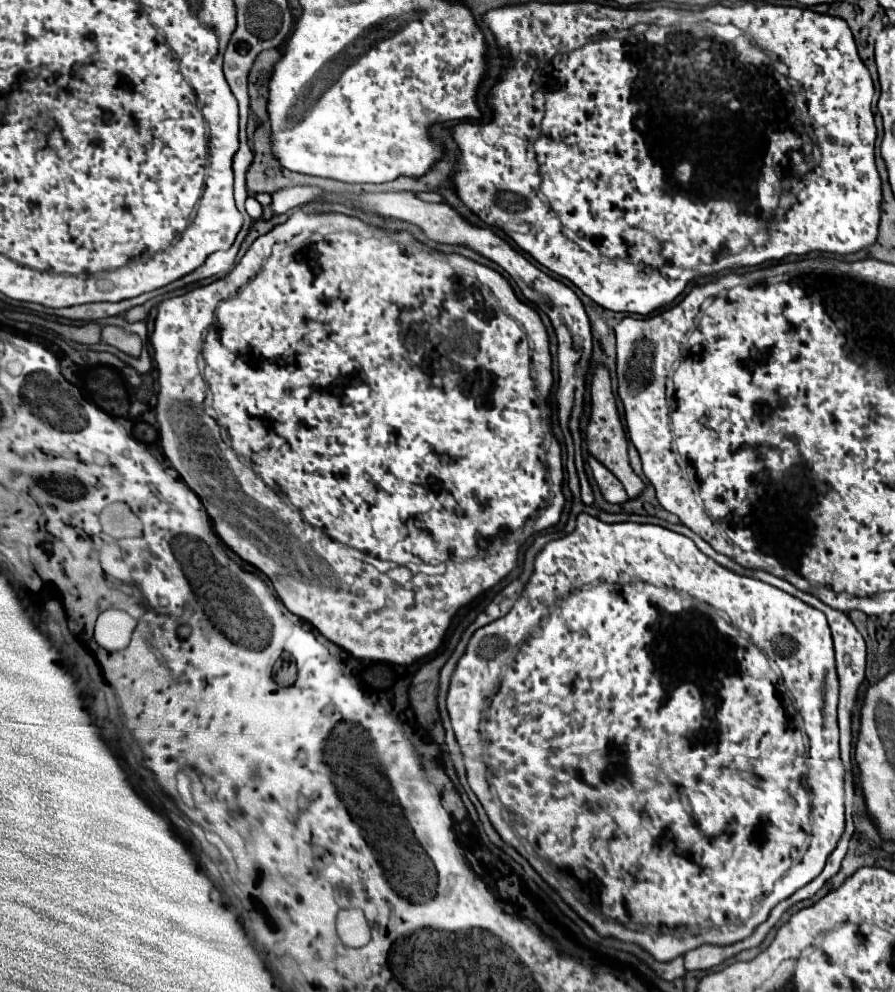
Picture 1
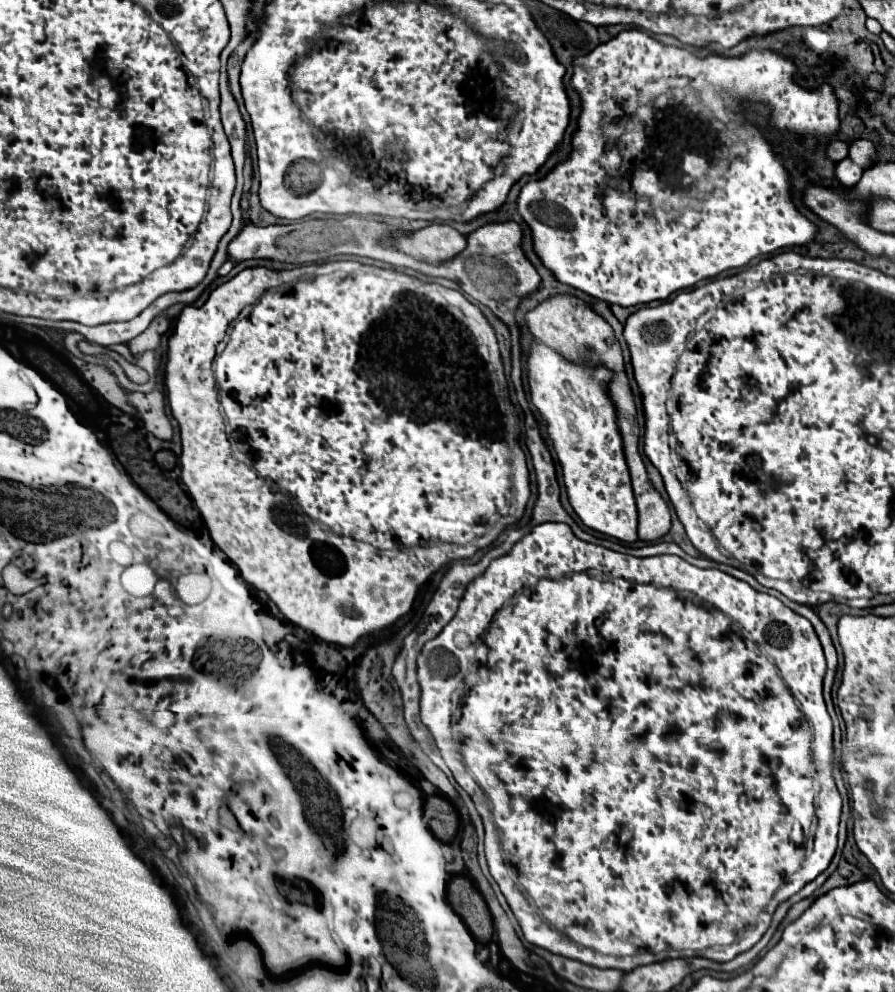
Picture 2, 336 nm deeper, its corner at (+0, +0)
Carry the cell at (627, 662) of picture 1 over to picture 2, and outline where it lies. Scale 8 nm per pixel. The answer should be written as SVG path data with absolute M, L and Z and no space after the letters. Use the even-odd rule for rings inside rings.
M559 522L535 526L505 556L493 560L483 574L473 578L465 586L463 598L453 620L433 640L425 642L417 656L417 682L421 688L419 716L423 726L431 732L445 764L453 772L453 778L471 796L477 812L483 818L485 858L489 864L489 872L499 884L529 944L565 958L581 960L583 964L625 972L654 962L694 956L704 957L713 962L729 962L737 954L741 954L741 950L751 948L761 940L761 936L771 924L777 904L789 900L807 882L811 882L827 870L837 850L841 796L831 774L833 730L821 694L823 674L826 673L827 665L823 648L815 636L817 634L807 618L795 614L781 600L769 594L761 594L753 590L749 584L721 570L701 570L697 566L691 566L683 558L669 554L653 558L635 558L619 554L603 546L595 546L575 538L571 528ZM657 587L662 588L662 594L661 588ZM631 622L645 624L637 626L637 632L631 632ZM479 642L483 642L485 648L477 648L475 654L475 644ZM471 664L473 670L465 676ZM801 710L805 710L805 714ZM457 752L461 754L461 760L457 758ZM485 796L489 804L485 802ZM541 914L547 918L547 922L545 918L541 918ZM565 936L569 936L573 942L569 942L569 938ZM731 944L735 946L735 950L727 950ZM597 952L607 956L597 956ZM609 954L621 958L613 958Z

